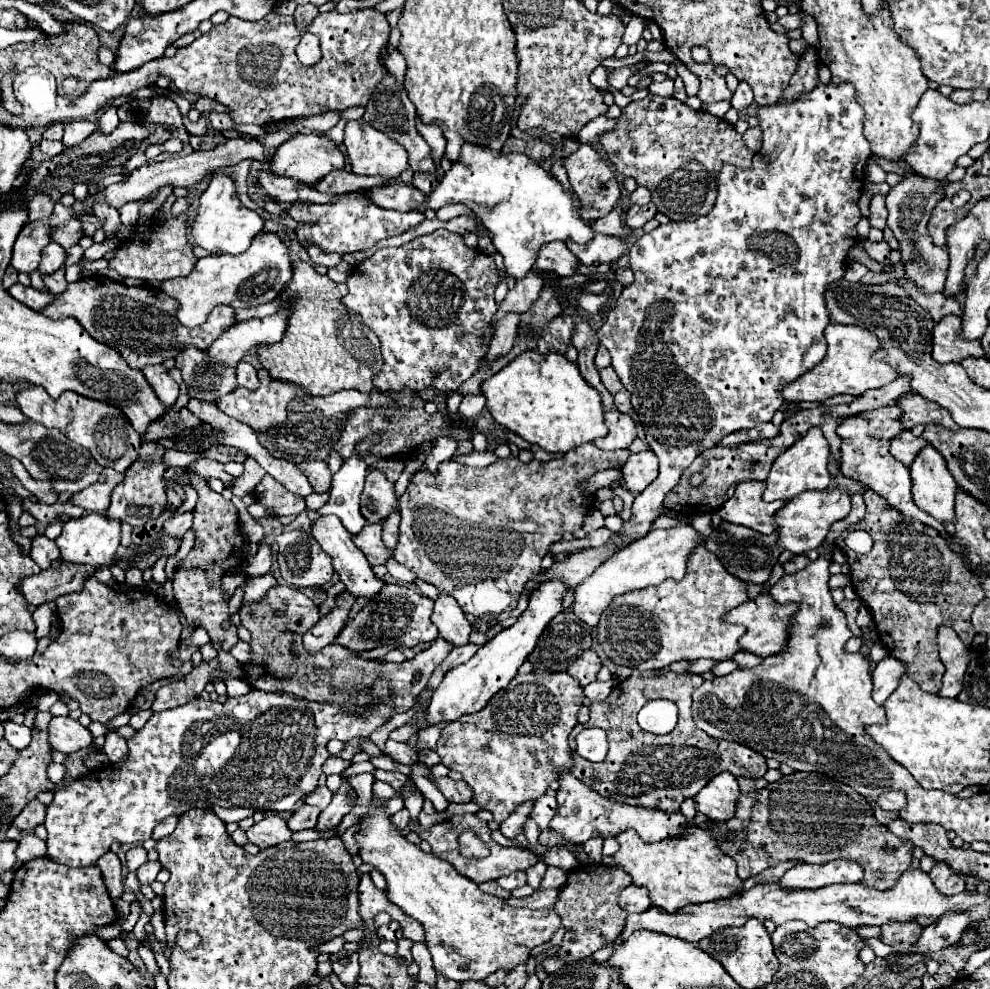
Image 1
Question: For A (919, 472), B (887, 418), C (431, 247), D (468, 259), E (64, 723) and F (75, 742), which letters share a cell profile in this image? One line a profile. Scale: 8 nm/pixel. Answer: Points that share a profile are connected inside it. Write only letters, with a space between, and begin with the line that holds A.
A
B
C D
E F

